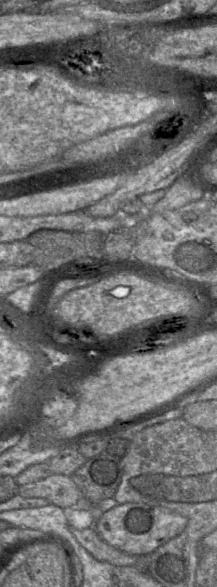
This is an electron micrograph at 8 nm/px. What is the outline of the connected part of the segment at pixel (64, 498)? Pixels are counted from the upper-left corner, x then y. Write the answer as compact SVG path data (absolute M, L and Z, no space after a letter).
M61 474L50 476L19 487L18 494L25 498L42 498L62 509L81 505L81 493L71 478Z

